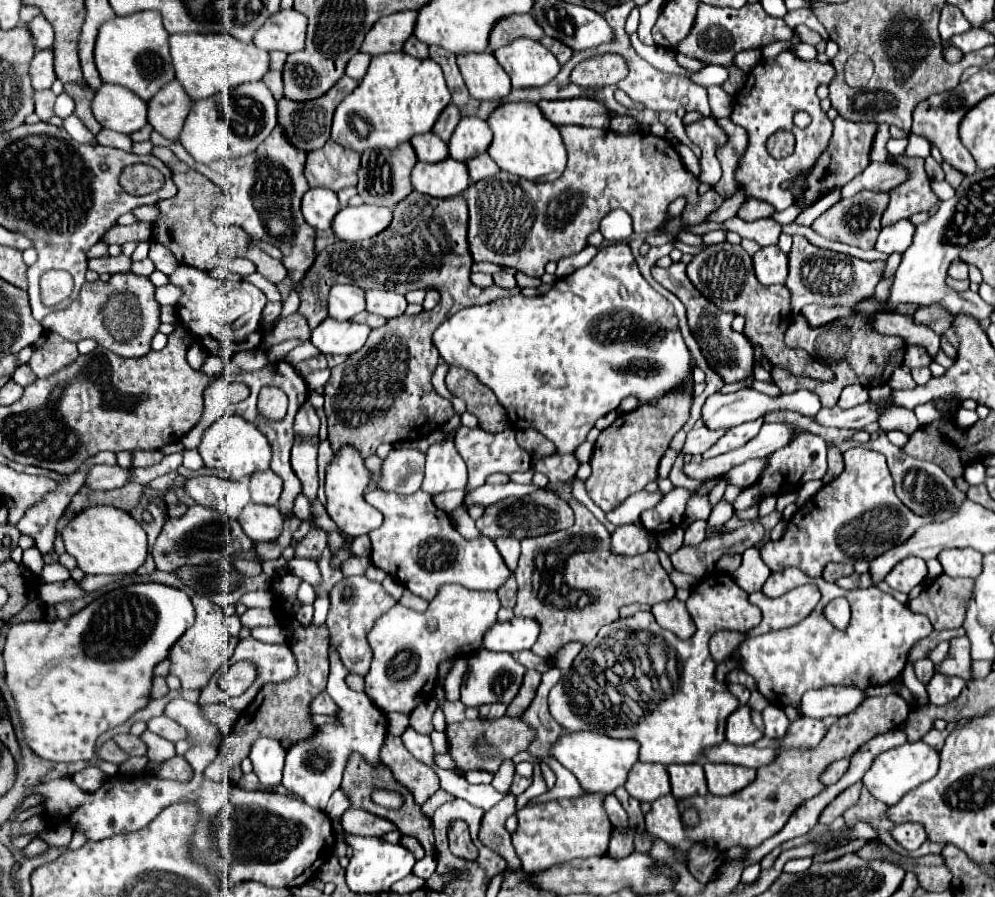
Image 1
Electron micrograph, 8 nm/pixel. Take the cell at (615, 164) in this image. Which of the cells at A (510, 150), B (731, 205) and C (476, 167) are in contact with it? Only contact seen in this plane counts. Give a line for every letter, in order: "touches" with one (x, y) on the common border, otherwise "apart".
A: touches (544, 181)
B: touches (715, 210)
C: touches (486, 178)

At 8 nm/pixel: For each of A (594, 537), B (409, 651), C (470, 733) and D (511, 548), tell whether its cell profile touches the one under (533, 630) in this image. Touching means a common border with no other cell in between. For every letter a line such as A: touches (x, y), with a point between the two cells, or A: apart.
A: touches (538, 624)
B: touches (486, 633)
C: apart
D: apart

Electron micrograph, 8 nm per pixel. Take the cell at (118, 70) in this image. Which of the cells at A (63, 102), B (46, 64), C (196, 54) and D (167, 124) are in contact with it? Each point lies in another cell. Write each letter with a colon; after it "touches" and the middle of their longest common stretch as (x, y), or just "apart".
A: apart
B: apart
C: touches (171, 58)
D: touches (162, 88)

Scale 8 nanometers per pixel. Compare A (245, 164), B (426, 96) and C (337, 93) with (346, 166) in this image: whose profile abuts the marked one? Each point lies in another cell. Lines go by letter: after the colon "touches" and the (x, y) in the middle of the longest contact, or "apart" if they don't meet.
A: touches (304, 173)
B: touches (344, 146)
C: touches (320, 147)

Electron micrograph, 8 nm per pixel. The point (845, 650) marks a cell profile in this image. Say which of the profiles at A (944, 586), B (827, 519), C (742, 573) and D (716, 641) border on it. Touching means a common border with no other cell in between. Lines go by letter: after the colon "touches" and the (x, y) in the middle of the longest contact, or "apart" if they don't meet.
A: touches (922, 614)
B: touches (799, 569)
C: touches (766, 581)
D: touches (736, 647)

